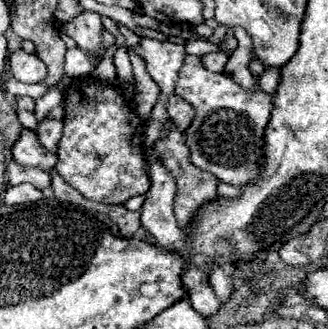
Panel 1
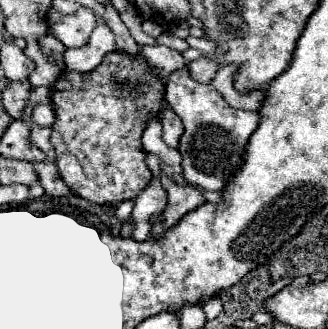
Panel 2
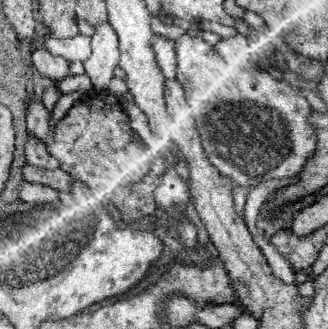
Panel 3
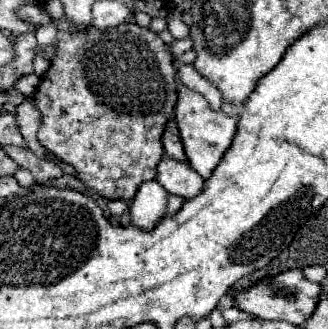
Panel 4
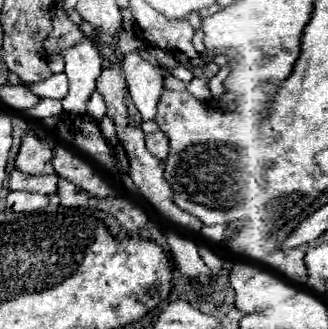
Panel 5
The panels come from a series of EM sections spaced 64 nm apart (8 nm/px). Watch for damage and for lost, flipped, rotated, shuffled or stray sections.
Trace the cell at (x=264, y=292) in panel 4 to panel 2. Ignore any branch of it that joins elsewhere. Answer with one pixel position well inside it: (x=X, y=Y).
(x=306, y=307)

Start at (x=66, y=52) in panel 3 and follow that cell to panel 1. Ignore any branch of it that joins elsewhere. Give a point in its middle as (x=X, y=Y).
(x=77, y=63)

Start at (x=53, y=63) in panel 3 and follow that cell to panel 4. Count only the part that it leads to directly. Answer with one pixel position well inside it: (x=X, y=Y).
(x=0, y=49)

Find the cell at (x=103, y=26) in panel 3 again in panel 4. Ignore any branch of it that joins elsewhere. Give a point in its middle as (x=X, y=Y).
(x=78, y=7)

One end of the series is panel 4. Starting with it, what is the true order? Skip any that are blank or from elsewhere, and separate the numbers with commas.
4, 2, 1, 5, 3

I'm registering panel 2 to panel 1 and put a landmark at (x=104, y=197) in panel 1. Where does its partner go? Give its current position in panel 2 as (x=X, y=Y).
(x=98, y=197)

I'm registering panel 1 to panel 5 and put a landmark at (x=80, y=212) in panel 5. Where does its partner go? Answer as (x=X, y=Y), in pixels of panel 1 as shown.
(x=78, y=216)

